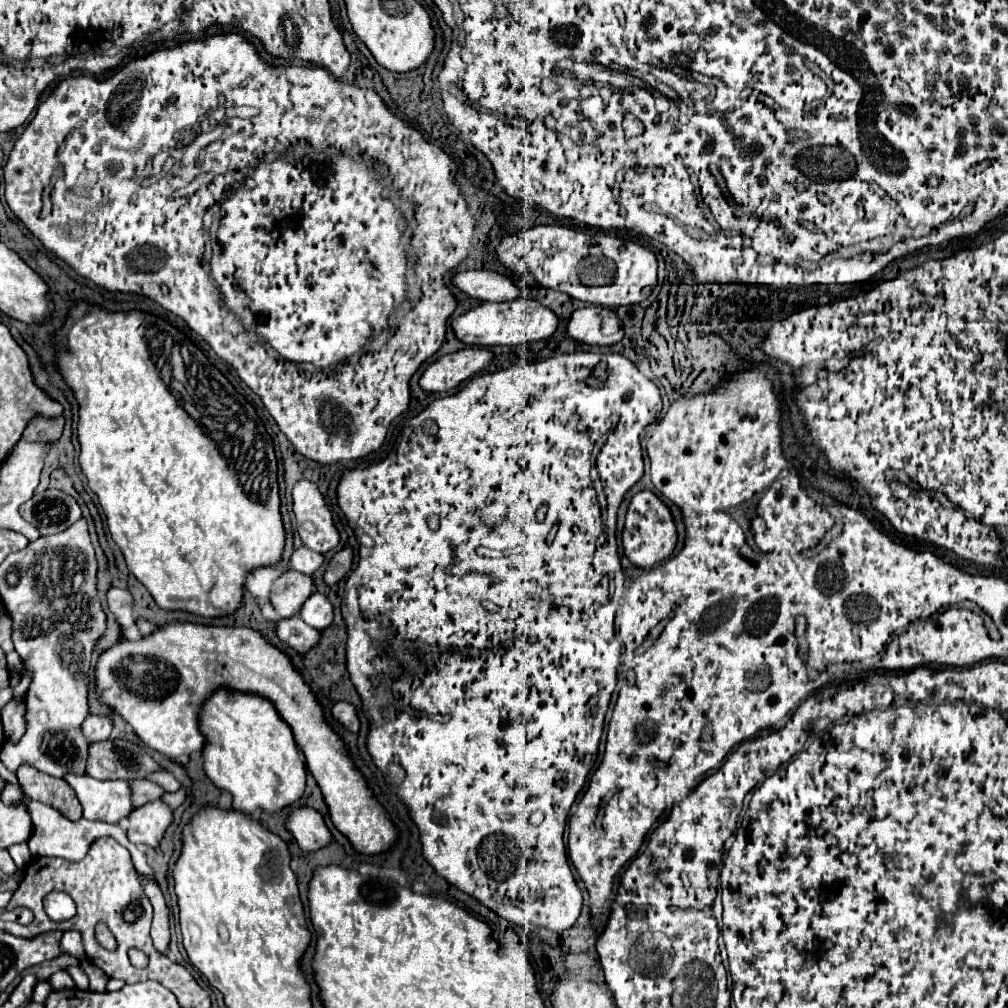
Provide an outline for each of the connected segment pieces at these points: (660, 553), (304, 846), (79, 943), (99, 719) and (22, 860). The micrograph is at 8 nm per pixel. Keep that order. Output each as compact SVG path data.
M637 492L629 502L621 540L625 556L639 568L649 568L667 560L677 544L677 528L669 508L653 492Z
M299 808L287 820L289 832L295 836L303 852L315 852L325 848L333 836L325 826L321 814L313 808Z
M65 932L63 934L63 940L61 940L61 948L67 952L67 954L71 954L71 956L75 956L77 960L83 960L85 958L85 948L83 948L83 940L81 940L81 936L79 936L79 932Z
M93 714L83 722L83 734L85 738L93 744L99 740L107 740L109 734L113 730L113 720L111 716L101 716L101 714Z
M27 842L15 844L15 846L9 850L9 854L11 854L11 858L15 860L17 866L25 866L27 862L31 862L31 852L29 852L29 848L27 848Z

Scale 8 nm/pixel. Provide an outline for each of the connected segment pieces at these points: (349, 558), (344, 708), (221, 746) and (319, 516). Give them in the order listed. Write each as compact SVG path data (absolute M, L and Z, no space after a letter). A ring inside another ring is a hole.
M343 548L341 552L337 552L331 558L331 562L329 562L327 570L325 570L325 582L329 586L337 584L351 570L351 566L353 566L353 550L351 548Z
M337 702L333 706L333 716L351 732L359 732L359 716L353 704L349 702Z
M217 690L205 704L199 716L199 728L203 736L207 738L207 746L203 748L203 762L205 772L211 778L211 782L229 794L233 794L233 808L237 812L253 814L255 810L263 812L281 812L283 808L291 806L305 794L305 760L299 754L299 748L293 740L291 728L283 724L277 710L269 700L263 700L255 694L243 694L243 692L229 692L229 690Z
M299 480L293 488L293 512L303 544L319 554L333 550L339 544L339 530L317 488L309 480Z

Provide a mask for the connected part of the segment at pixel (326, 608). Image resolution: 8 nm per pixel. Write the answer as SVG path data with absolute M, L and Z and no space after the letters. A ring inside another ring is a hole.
M315 592L315 594L303 604L303 608L301 608L301 618L303 618L309 626L313 626L313 628L317 628L317 630L325 630L325 628L329 628L331 622L333 622L333 604L329 602L327 596Z

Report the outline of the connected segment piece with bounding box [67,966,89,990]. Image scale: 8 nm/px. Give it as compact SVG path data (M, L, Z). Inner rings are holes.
M71 966L71 968L67 968L67 972L73 976L77 988L81 988L81 990L89 988L89 978L87 978L87 974L79 966Z

